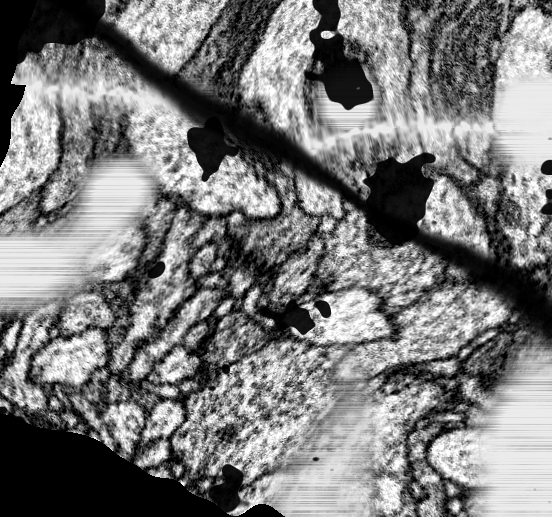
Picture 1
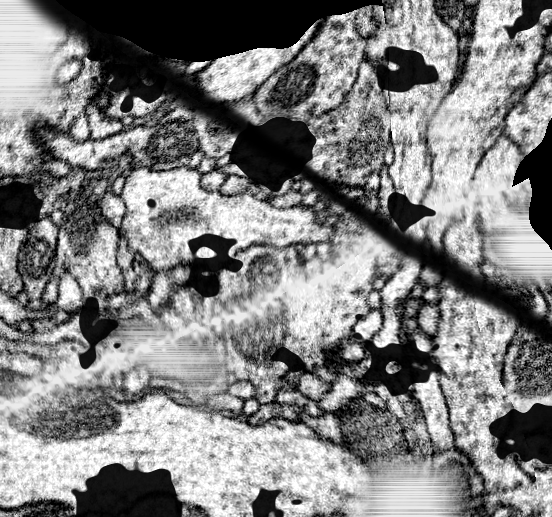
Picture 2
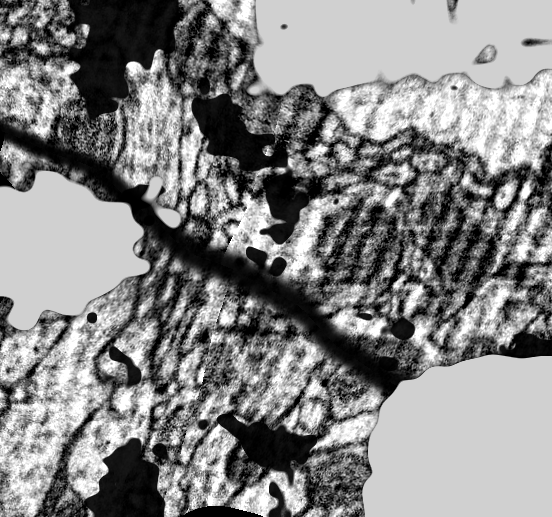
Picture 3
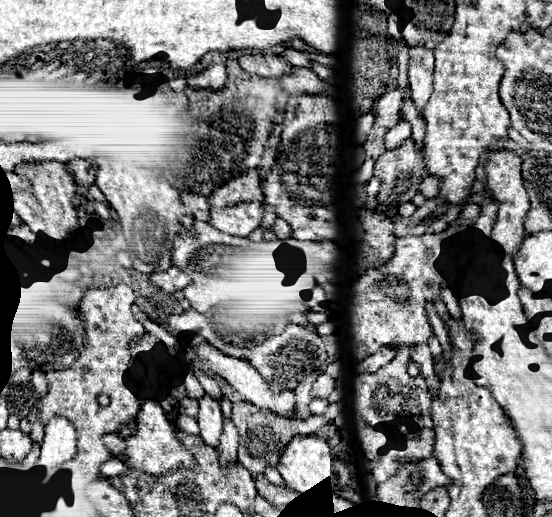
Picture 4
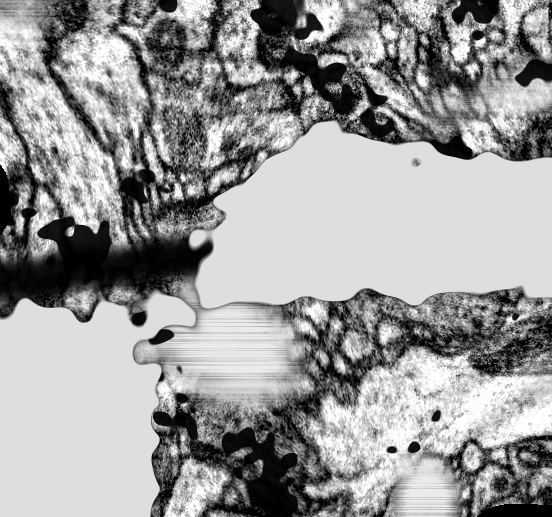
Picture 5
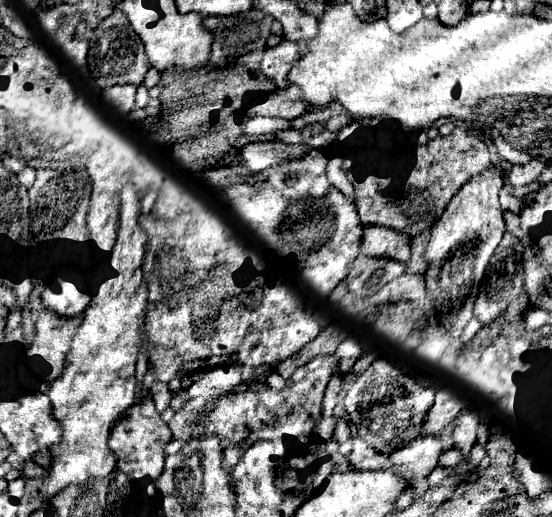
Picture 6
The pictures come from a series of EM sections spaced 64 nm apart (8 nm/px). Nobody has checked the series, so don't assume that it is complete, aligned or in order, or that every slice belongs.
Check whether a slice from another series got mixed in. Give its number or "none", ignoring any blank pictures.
1

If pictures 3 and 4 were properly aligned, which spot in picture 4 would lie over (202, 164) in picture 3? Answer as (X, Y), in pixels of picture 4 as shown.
(407, 102)

